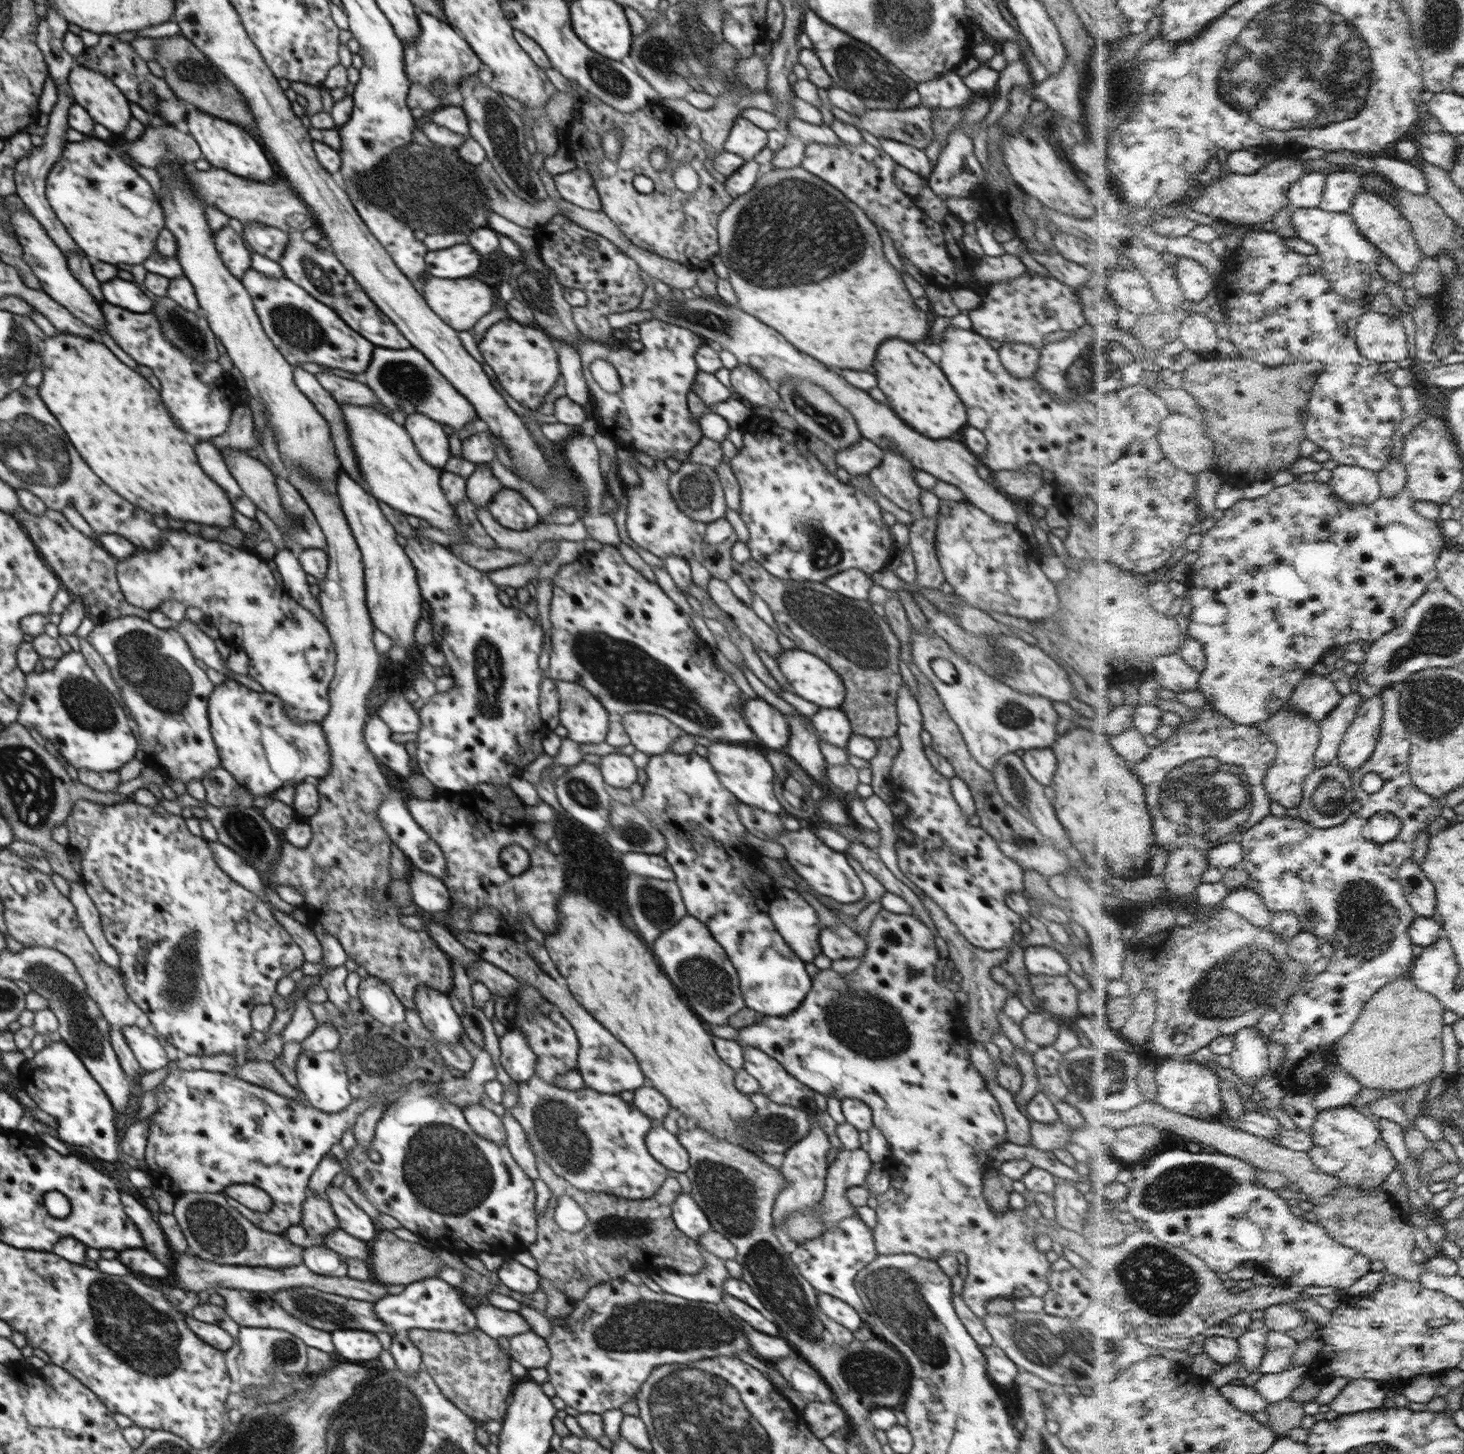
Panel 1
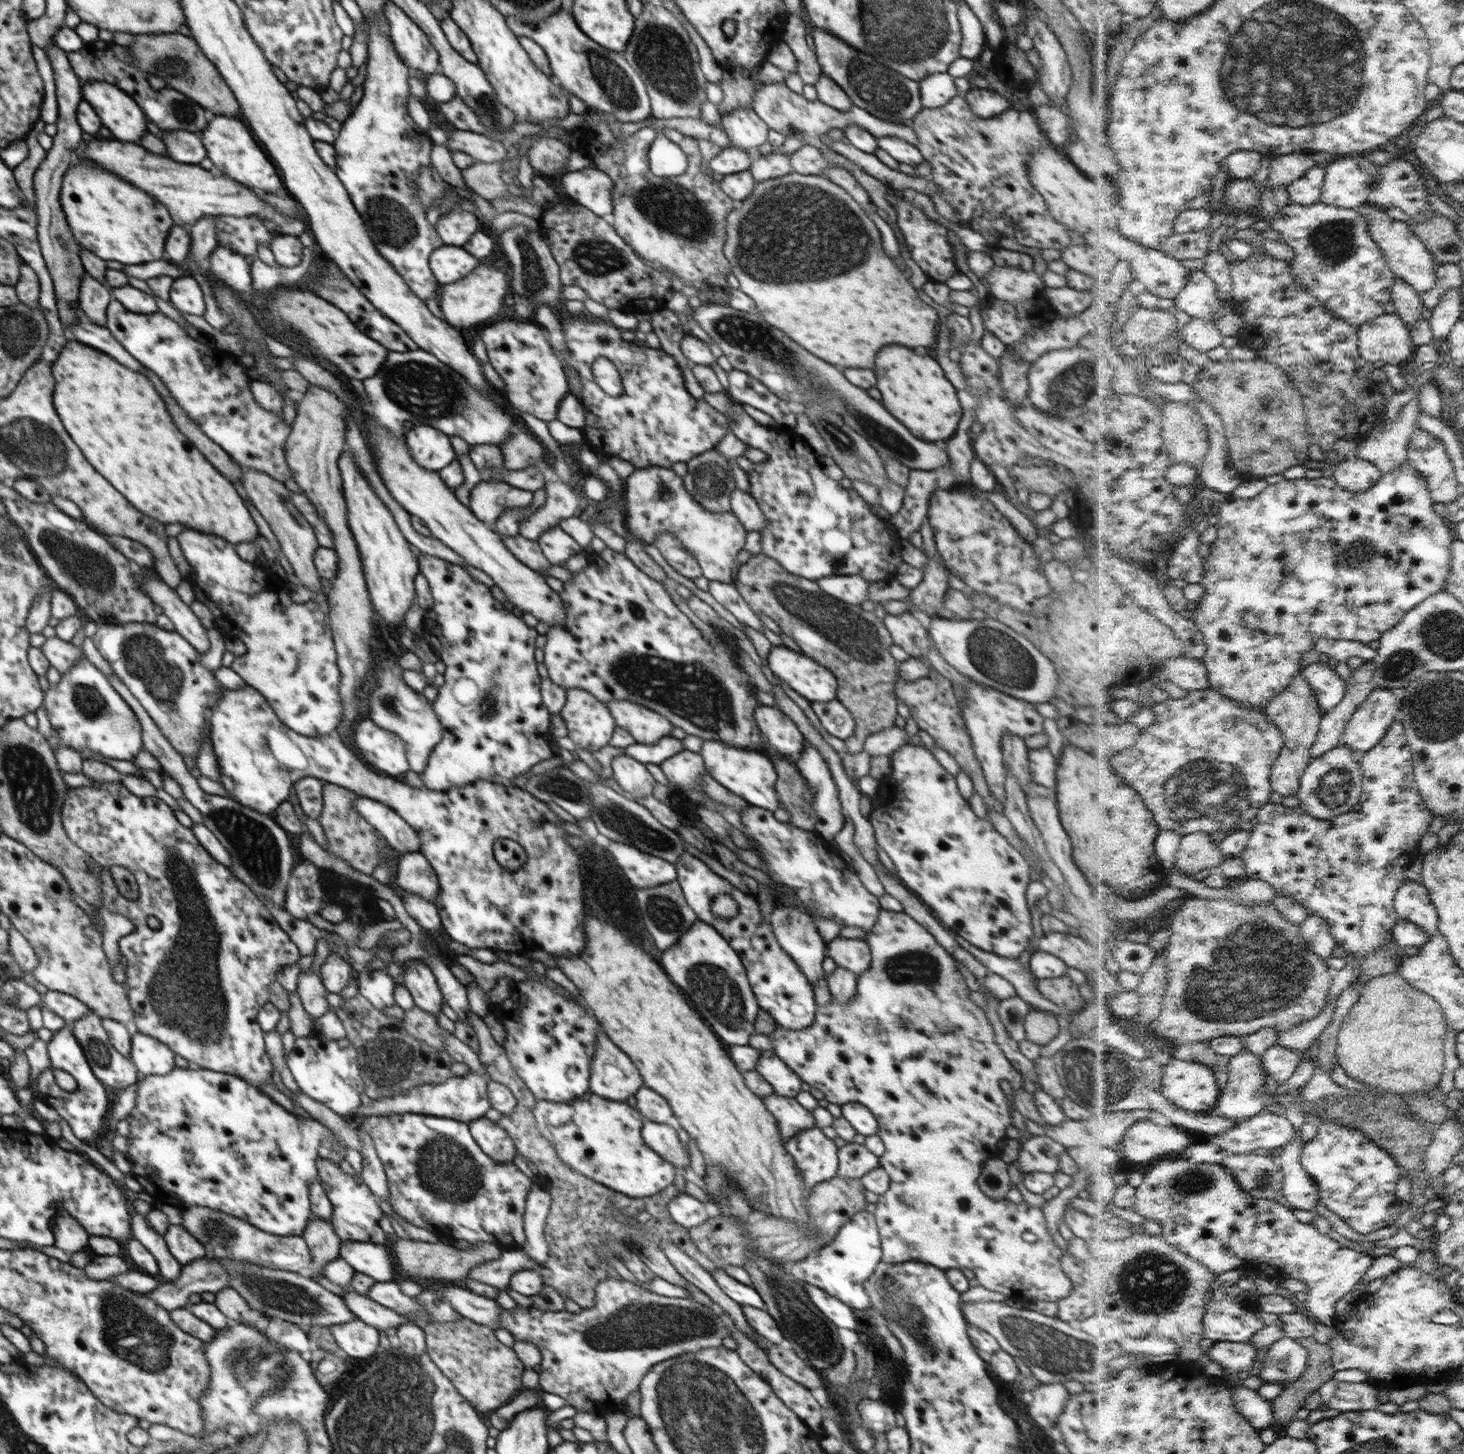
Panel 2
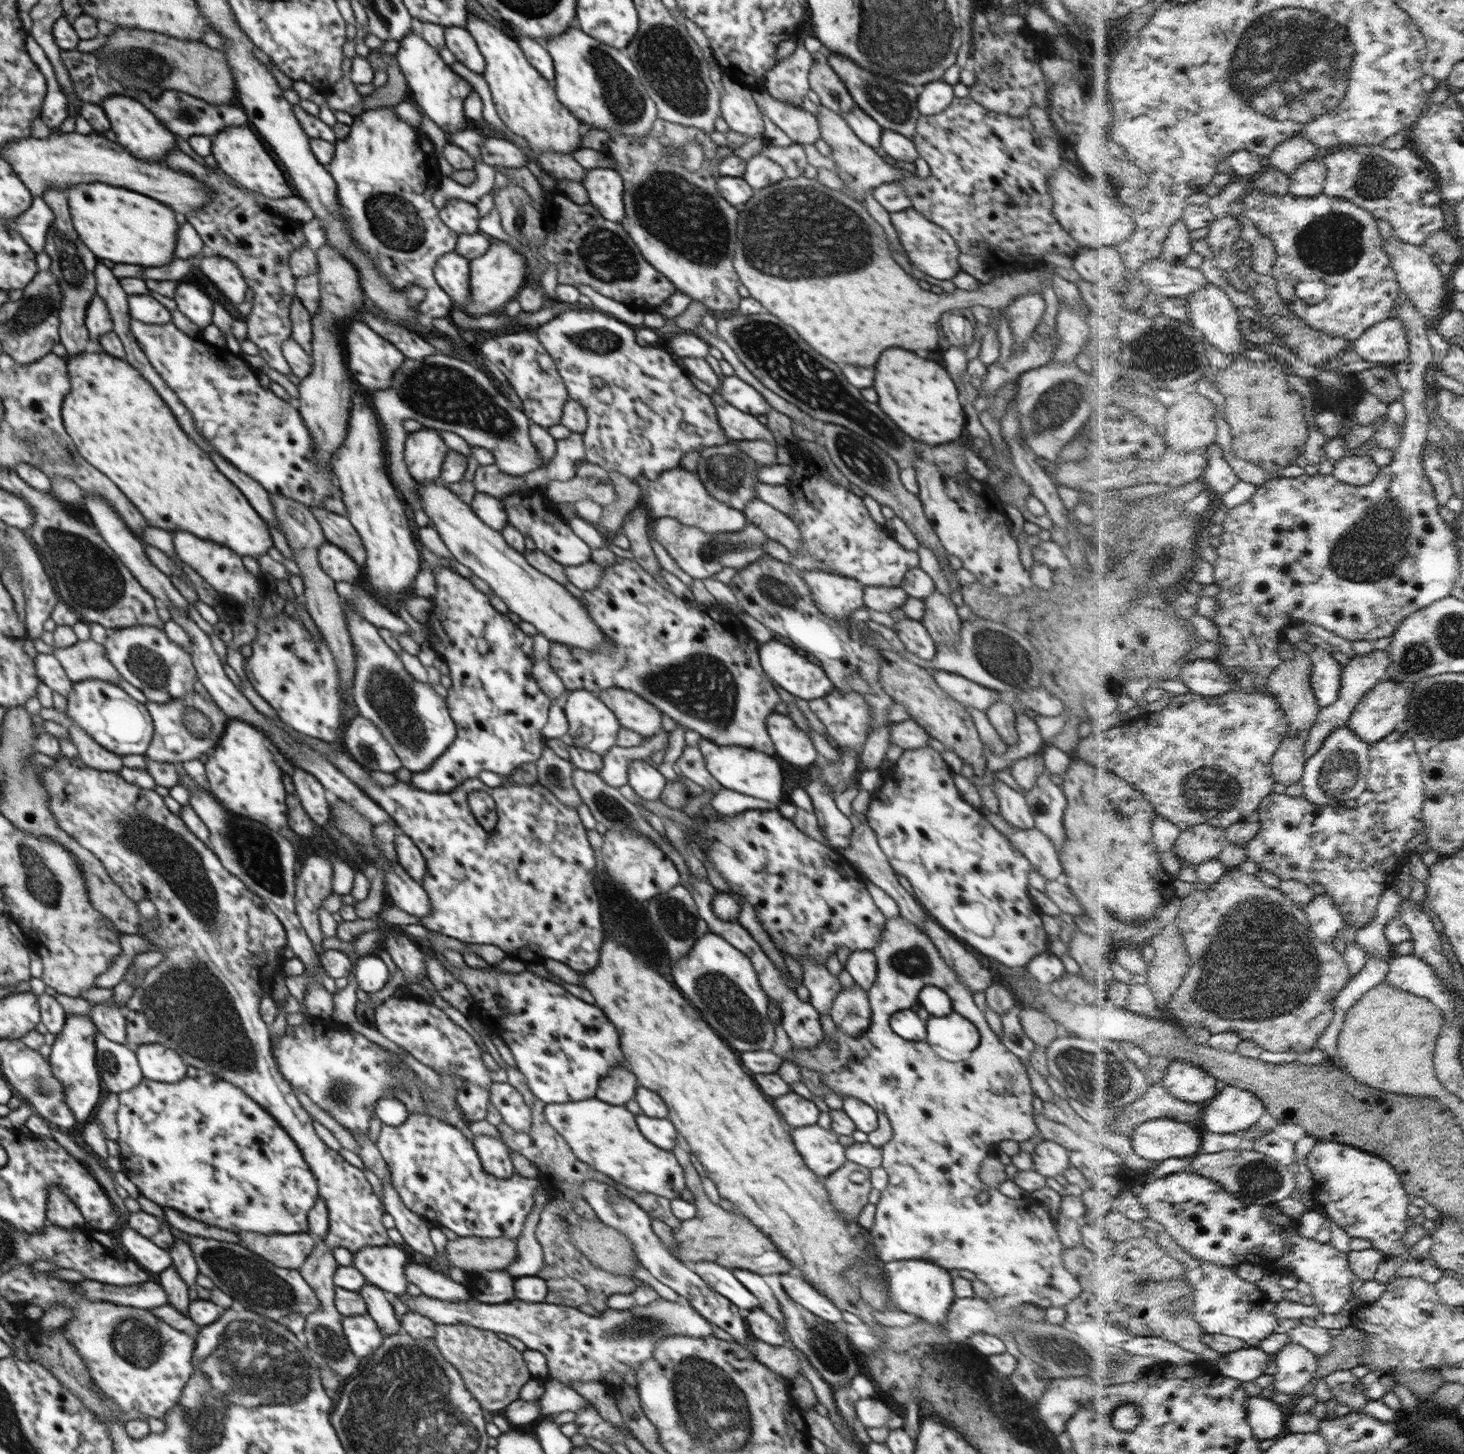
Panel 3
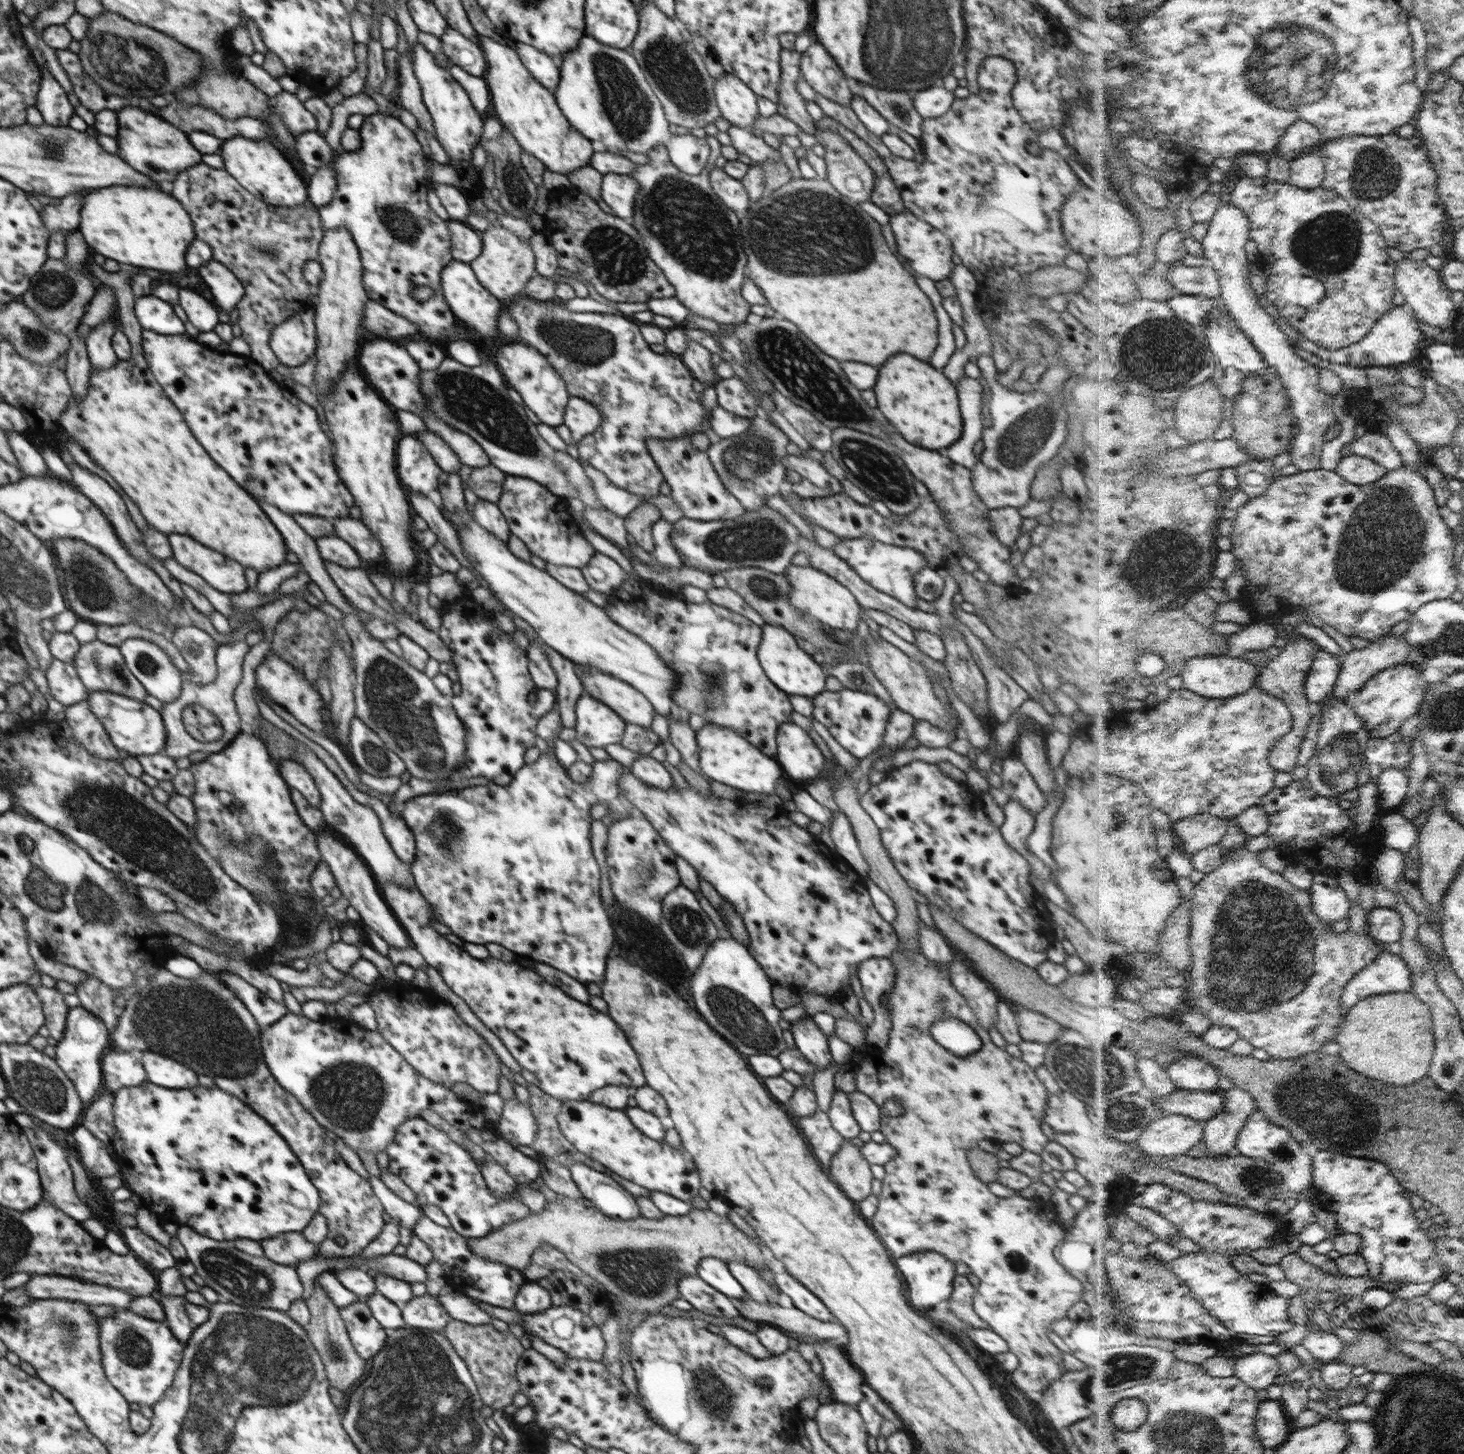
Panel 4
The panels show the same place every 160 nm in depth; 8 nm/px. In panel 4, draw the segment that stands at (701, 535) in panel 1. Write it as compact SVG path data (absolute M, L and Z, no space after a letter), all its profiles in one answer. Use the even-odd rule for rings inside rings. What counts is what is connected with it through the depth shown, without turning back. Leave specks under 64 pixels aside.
M691 435L677 439L646 439L647 449L658 465L664 480L671 486L671 496L684 518L700 522L738 520L744 514L744 506L722 484L706 451L698 450L691 441Z

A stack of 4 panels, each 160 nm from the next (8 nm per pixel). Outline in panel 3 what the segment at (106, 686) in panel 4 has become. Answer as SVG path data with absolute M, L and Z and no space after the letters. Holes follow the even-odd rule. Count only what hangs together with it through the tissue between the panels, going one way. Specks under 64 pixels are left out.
M94 640L78 641L69 648L54 648L52 656L60 661L72 682L95 678L116 685L123 678L108 660L104 646Z

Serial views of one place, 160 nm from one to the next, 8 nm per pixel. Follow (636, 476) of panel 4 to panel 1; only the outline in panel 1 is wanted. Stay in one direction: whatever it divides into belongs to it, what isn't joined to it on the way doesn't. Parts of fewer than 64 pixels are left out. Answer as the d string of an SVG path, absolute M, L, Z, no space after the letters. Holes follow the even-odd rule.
M648 319L639 326L638 332L644 347L640 351L630 348L613 350L606 343L599 343L582 337L577 351L581 356L581 367L589 392L595 405L592 418L597 432L608 436L616 446L644 452L653 459L688 460L690 451L703 439L703 432L697 420L688 409L686 396L693 387L697 372L694 353L706 344L702 336L658 319ZM596 358L612 363L618 371L622 388L612 394L600 388L593 379L590 365Z

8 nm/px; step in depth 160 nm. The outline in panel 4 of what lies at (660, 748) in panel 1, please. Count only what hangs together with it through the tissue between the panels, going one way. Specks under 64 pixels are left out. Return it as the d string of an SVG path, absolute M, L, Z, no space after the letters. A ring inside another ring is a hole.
M578 672L584 693L602 701L627 723L650 727L655 714L653 704L633 686L600 672Z

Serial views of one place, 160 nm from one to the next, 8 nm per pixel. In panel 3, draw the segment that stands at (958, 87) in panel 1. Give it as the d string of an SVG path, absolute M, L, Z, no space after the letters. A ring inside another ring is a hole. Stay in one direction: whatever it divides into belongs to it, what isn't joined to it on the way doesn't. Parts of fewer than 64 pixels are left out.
M943 79L935 80L921 86L916 108L921 115L934 115L946 110L956 99L953 86Z

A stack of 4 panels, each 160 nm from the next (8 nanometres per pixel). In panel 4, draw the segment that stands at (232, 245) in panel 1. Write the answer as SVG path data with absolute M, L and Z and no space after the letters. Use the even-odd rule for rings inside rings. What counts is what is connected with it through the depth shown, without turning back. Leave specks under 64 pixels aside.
M212 259L210 264L202 266L198 270L210 292L214 294L216 307L222 309L222 312L230 313L243 299L245 288L243 283L230 272L223 264Z

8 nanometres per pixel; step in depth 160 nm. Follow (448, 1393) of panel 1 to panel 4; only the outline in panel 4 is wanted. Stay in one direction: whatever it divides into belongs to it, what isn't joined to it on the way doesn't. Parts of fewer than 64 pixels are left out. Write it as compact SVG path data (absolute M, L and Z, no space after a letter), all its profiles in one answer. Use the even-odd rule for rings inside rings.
M452 1318L442 1332L467 1364L482 1402L493 1409L513 1404L514 1397L521 1389L517 1366L525 1349L520 1341L510 1331L500 1332L492 1324L471 1325Z

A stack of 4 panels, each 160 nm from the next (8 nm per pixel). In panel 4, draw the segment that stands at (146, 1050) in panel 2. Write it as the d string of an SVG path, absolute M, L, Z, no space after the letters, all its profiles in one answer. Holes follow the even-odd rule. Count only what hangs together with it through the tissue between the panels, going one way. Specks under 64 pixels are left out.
M144 1052L139 1054L142 1066L147 1074L147 1080L164 1088L194 1088L198 1086L198 1075L190 1068L174 1060Z

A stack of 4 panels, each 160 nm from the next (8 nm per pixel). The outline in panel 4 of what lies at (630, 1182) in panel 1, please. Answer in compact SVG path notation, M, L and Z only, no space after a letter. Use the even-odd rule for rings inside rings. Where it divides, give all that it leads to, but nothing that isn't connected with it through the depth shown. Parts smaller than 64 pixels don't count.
M590 1100L566 1101L561 1103L557 1120L564 1138L568 1139L584 1155L603 1164L614 1173L614 1177L620 1180L626 1179L646 1190L665 1192L674 1198L689 1202L690 1198L698 1196L698 1189L703 1186L696 1163L688 1153L670 1146L664 1140L648 1138L634 1127L623 1110L614 1110L602 1104L594 1104Z

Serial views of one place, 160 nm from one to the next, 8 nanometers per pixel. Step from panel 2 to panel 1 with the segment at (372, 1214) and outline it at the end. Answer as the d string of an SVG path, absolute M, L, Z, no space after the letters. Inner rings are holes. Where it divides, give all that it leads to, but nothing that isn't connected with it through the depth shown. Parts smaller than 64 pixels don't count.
M330 1184L325 1194L338 1219L340 1229L355 1239L367 1243L376 1239L376 1221L360 1209L341 1187Z

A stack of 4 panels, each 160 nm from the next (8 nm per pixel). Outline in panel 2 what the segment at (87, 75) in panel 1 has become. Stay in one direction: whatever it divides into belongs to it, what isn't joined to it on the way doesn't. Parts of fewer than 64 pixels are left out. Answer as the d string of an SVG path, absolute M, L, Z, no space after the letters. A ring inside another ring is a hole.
M94 80L84 83L81 88L83 100L94 108L112 138L141 144L141 138L148 131L148 120L140 104L128 97L125 90L106 82Z

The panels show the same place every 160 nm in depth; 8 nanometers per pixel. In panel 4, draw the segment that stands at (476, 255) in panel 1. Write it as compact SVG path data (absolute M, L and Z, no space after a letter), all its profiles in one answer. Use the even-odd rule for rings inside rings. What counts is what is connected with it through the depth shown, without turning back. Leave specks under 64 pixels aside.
M460 260L450 261L450 264L442 269L441 287L444 299L457 320L469 326L474 332L482 334L484 338L496 336L498 317L503 312L504 305L480 284L469 264L464 264Z

